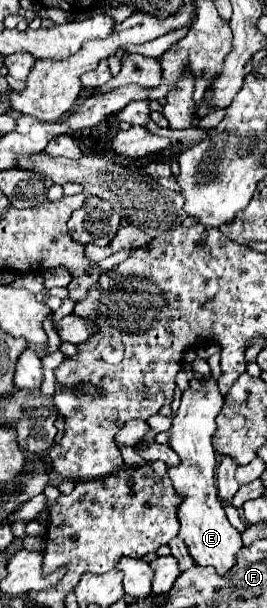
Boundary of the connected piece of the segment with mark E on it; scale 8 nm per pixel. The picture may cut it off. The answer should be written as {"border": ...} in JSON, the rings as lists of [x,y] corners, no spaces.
{"border":[[[205,380],[199,392],[187,388],[181,398],[177,416],[173,418],[169,430],[169,446],[181,456],[181,464],[169,468],[169,477],[173,482],[181,504],[177,506],[177,516],[181,522],[179,536],[187,542],[189,554],[195,564],[215,566],[219,574],[225,574],[235,564],[235,554],[241,550],[241,534],[231,526],[227,514],[217,498],[215,480],[215,452],[211,446],[211,436],[215,432],[215,416],[223,406],[223,394],[217,388],[217,380]]]}

